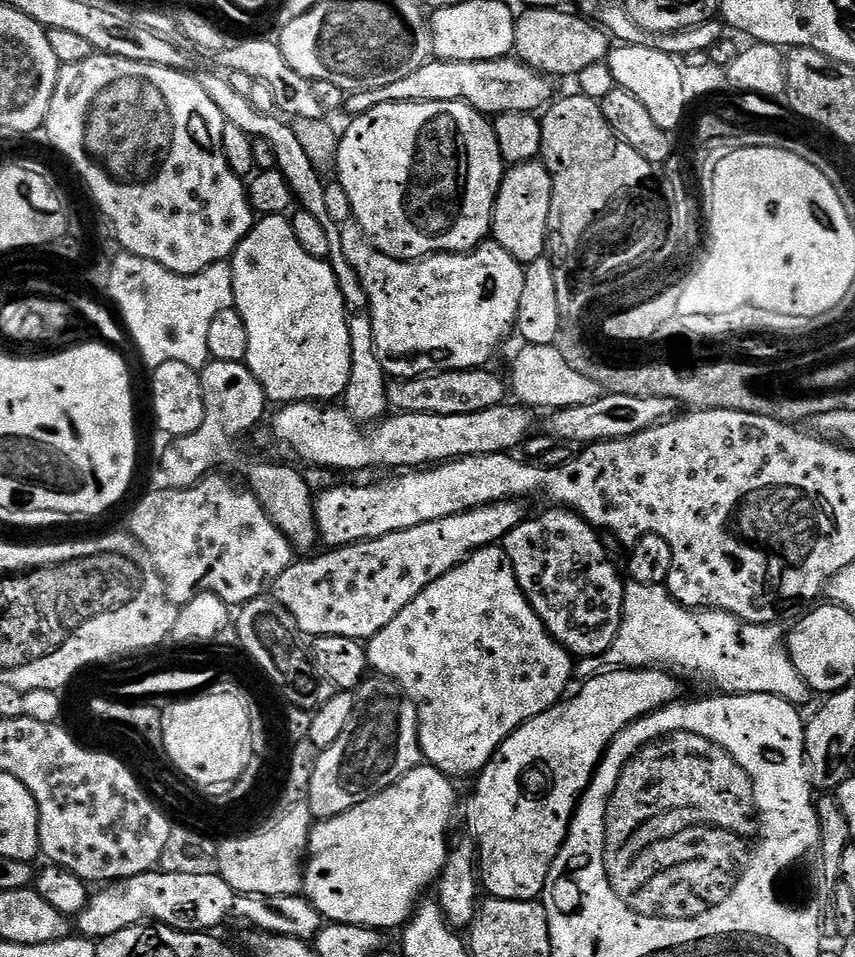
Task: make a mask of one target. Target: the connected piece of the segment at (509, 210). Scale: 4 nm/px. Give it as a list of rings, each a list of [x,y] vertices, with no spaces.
[[[543,163],[511,165],[504,173],[504,181],[496,195],[496,205],[492,211],[492,231],[496,243],[503,246],[518,263],[527,266],[545,255],[544,247],[550,244],[548,219],[552,213],[552,176]]]

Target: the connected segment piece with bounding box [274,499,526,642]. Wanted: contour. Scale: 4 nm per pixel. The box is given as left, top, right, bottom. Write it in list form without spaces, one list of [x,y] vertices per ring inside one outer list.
[[[519,499],[499,500],[481,508],[471,508],[446,518],[438,518],[434,522],[419,524],[405,532],[391,532],[377,540],[362,540],[344,548],[324,550],[321,556],[297,559],[289,568],[282,570],[276,580],[274,598],[286,606],[286,610],[290,610],[292,623],[305,637],[342,634],[342,638],[367,642],[374,634],[390,626],[390,622],[394,622],[394,618],[398,618],[398,614],[402,614],[402,610],[406,610],[406,606],[410,606],[410,602],[414,602],[414,598],[418,598],[418,594],[422,594],[430,582],[438,582],[442,574],[457,568],[480,548],[499,545],[510,534],[510,530],[525,520],[526,512],[520,504],[523,503]]]

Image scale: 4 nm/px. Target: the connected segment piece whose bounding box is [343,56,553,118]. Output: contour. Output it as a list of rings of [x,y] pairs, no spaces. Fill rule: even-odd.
[[[503,56],[497,60],[479,60],[478,62],[454,62],[453,60],[432,58],[428,63],[418,66],[418,70],[413,70],[408,77],[401,78],[399,82],[390,82],[390,86],[382,86],[378,90],[362,90],[351,93],[344,101],[343,111],[348,112],[349,117],[353,117],[366,114],[370,110],[374,110],[374,106],[383,104],[458,102],[461,100],[489,118],[495,118],[507,112],[536,114],[553,99],[552,84],[553,81],[544,73],[512,56]]]

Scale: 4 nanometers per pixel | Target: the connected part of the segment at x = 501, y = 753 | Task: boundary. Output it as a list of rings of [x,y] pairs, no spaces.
[[[659,667],[650,668],[622,668],[619,670],[605,670],[590,679],[583,681],[576,693],[573,691],[567,698],[561,699],[559,704],[555,704],[550,710],[530,718],[518,730],[514,730],[500,744],[500,748],[492,755],[492,761],[481,770],[475,777],[476,789],[472,792],[472,797],[468,800],[468,828],[476,835],[474,841],[478,849],[478,879],[483,891],[489,897],[498,900],[531,900],[535,901],[544,891],[544,883],[548,877],[550,866],[554,858],[560,853],[560,847],[564,845],[564,839],[568,837],[568,825],[572,819],[572,814],[576,810],[576,805],[584,791],[588,789],[588,783],[592,781],[592,775],[596,773],[596,768],[600,764],[600,759],[604,757],[604,752],[610,746],[610,742],[628,724],[640,720],[644,716],[649,716],[651,712],[656,712],[668,704],[677,703],[680,692],[680,684],[675,680],[673,673],[668,670],[661,670]]]

